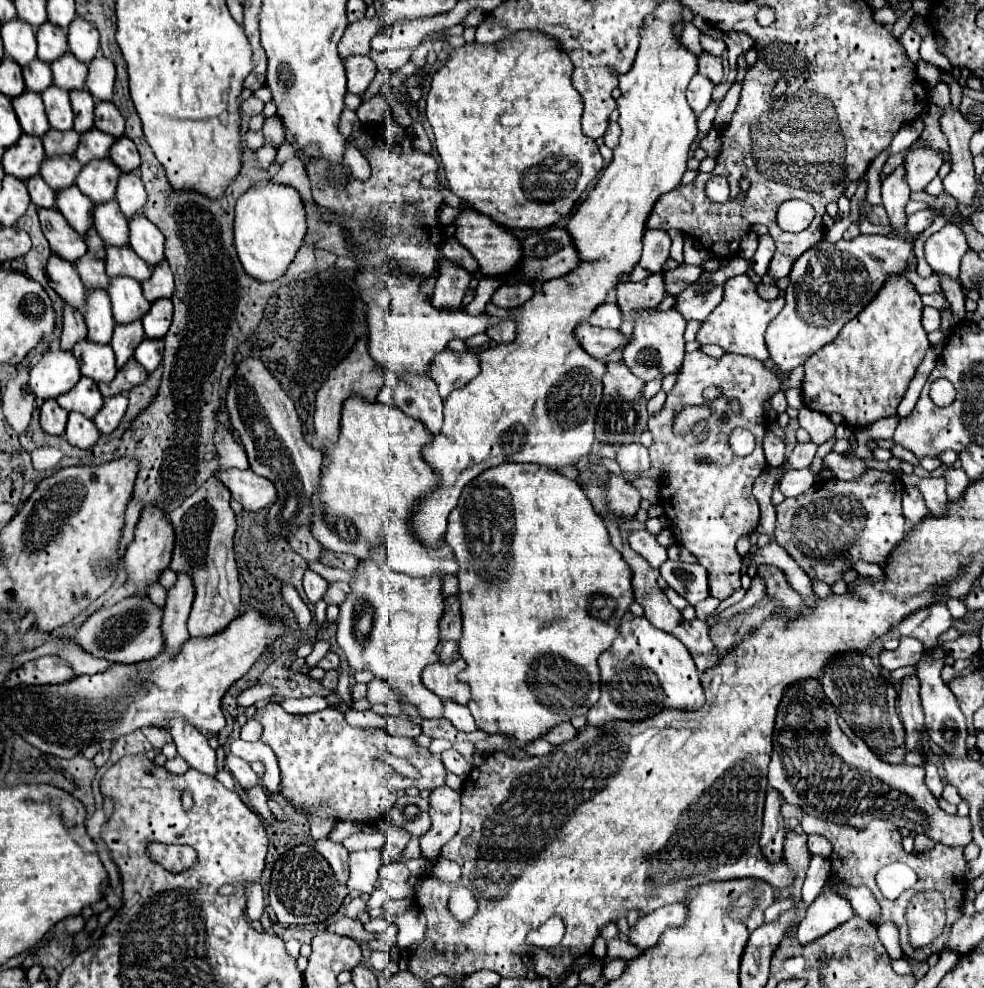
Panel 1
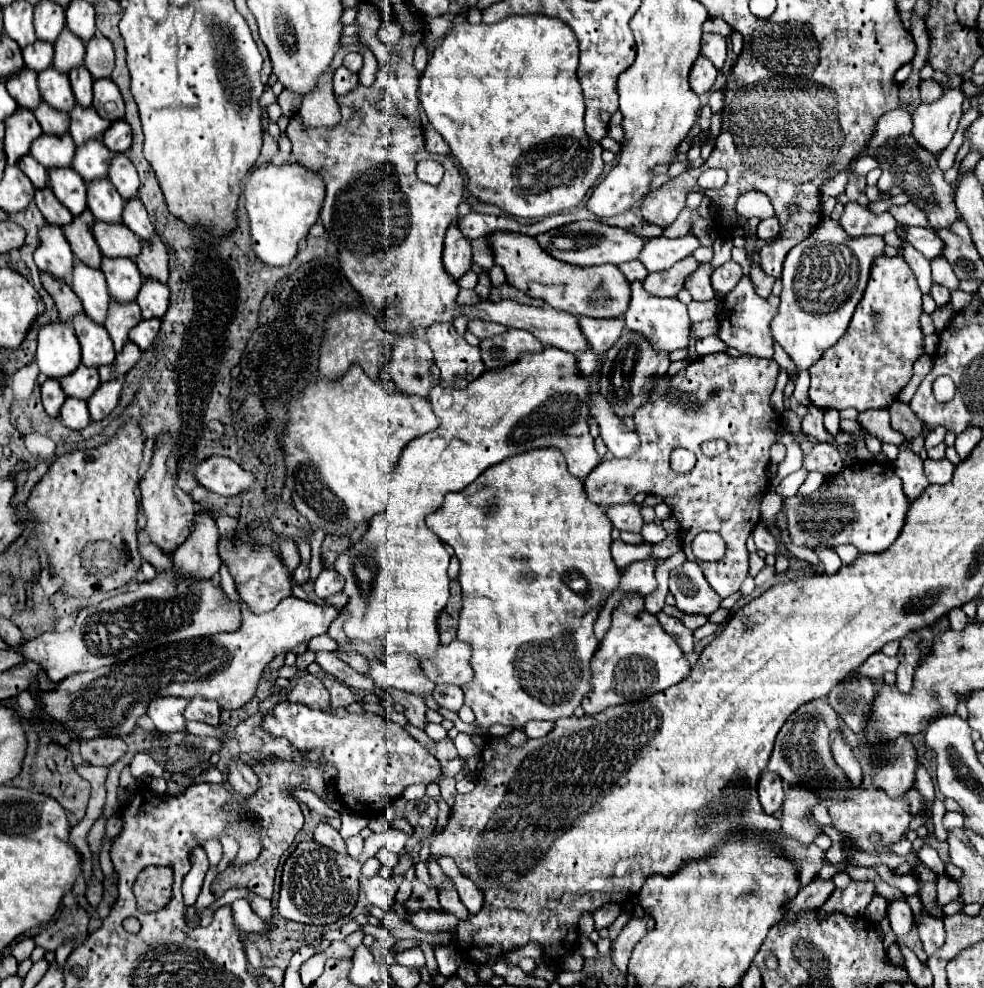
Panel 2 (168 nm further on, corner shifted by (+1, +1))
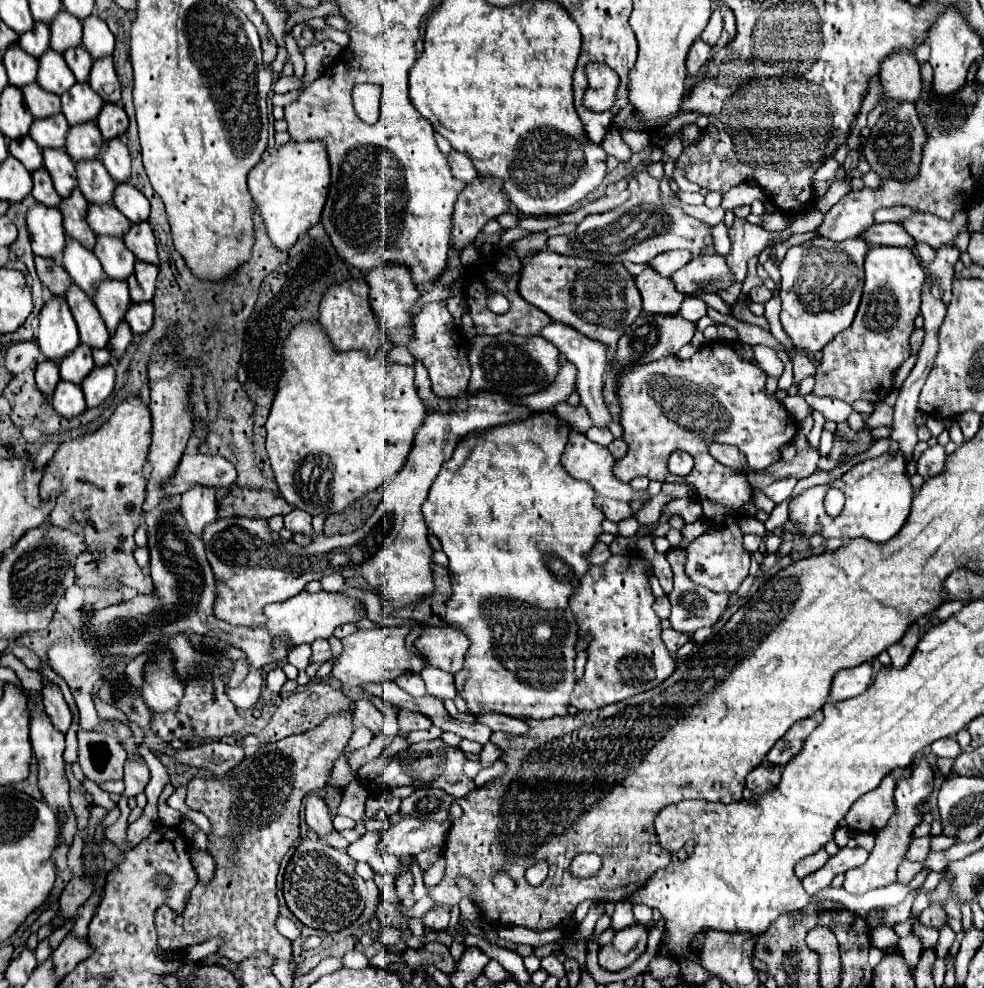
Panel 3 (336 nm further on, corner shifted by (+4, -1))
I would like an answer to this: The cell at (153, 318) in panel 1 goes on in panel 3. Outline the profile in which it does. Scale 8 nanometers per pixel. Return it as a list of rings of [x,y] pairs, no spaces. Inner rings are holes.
[[[135,263],[135,271],[129,277],[129,295],[133,303],[147,303],[155,295],[155,283],[157,283],[157,273],[159,269],[149,263]]]

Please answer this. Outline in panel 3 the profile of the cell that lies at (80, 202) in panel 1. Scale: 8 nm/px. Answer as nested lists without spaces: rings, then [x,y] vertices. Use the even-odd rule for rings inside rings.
[[[43,151],[43,167],[49,171],[53,187],[63,199],[69,197],[73,189],[77,189],[75,163],[65,151]]]

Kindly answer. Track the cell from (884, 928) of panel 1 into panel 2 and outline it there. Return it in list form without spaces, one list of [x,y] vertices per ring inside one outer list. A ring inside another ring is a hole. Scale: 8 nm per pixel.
[[[906,897],[896,899],[892,903],[892,907],[888,909],[888,913],[890,913],[890,925],[892,925],[894,933],[896,933],[896,937],[900,939],[900,937],[908,935],[910,927],[914,925],[914,917],[912,917],[912,909],[910,909]]]

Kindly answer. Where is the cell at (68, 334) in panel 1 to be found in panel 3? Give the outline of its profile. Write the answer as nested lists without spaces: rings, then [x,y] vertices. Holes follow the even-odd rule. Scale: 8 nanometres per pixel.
[[[35,257],[35,267],[37,267],[37,275],[41,279],[41,283],[55,295],[55,297],[63,297],[67,295],[69,287],[71,287],[71,277],[67,275],[67,271],[55,263],[53,259],[43,259],[43,257]]]

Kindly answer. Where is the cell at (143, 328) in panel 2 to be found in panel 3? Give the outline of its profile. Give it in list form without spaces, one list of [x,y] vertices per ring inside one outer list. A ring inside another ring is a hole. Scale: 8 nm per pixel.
[[[131,303],[125,321],[135,335],[143,335],[153,327],[153,303]]]

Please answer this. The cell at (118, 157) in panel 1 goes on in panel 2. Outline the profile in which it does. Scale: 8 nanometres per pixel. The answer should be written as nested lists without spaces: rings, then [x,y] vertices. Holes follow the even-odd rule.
[[[124,119],[114,121],[114,123],[110,125],[110,129],[104,131],[102,143],[104,143],[110,151],[114,151],[114,153],[124,153],[124,151],[128,151],[128,147],[132,145],[130,125],[128,125]]]

